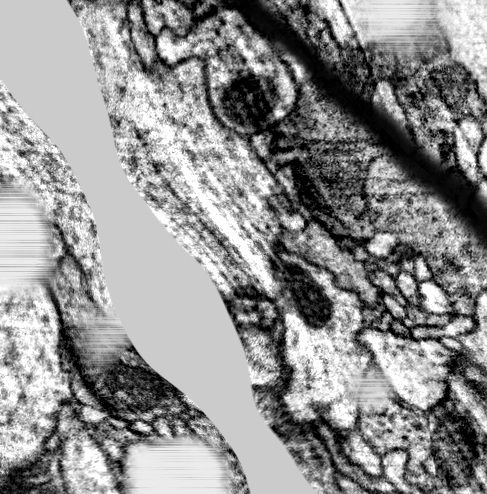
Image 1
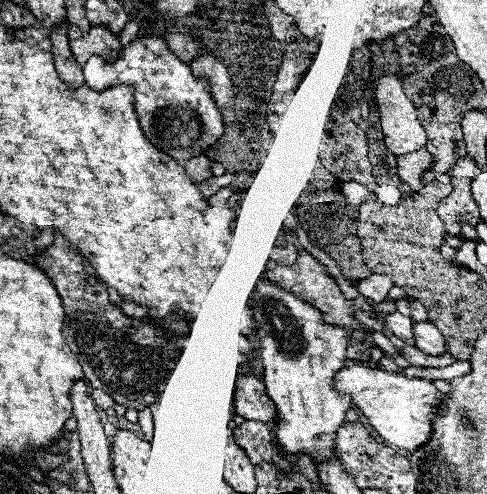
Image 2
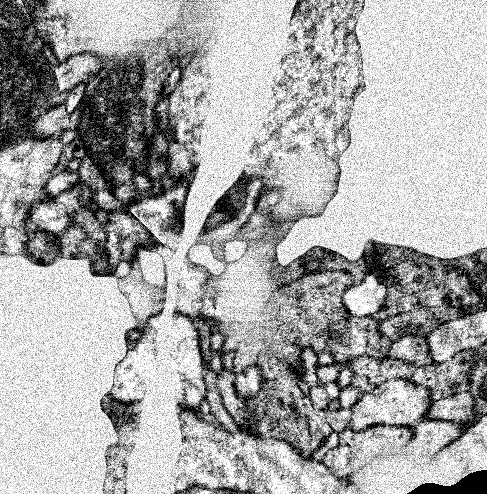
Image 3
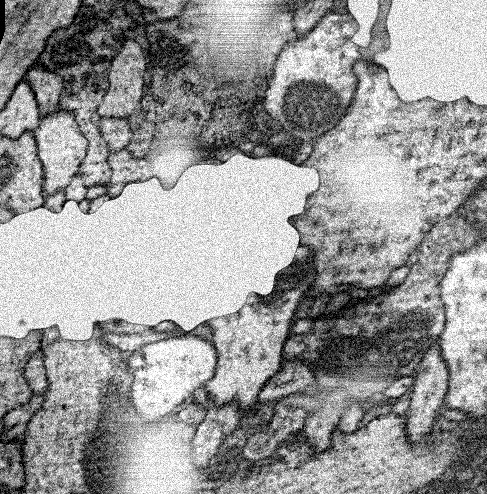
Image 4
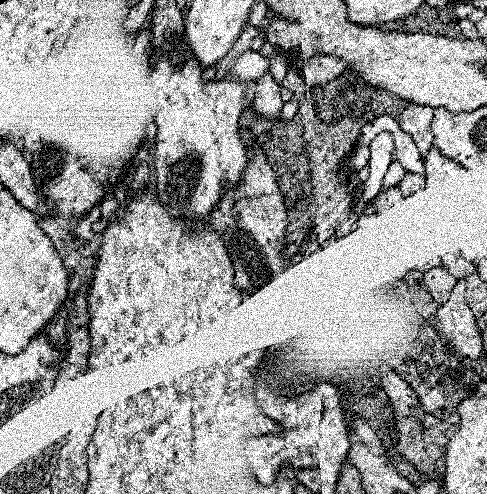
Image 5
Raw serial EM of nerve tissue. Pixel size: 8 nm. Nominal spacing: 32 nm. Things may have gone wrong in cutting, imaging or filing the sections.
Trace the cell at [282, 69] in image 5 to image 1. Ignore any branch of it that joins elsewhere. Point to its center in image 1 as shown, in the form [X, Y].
[433, 299]

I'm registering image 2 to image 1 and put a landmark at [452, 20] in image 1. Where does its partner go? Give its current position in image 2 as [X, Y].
[457, 20]

